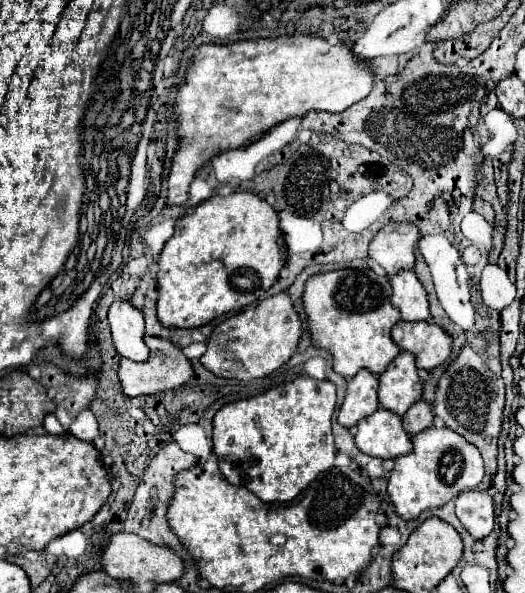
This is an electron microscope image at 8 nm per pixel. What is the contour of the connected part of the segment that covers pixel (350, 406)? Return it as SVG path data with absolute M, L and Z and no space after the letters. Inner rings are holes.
M361 369L353 379L349 379L347 395L339 409L337 421L341 425L353 427L357 425L357 421L373 415L379 409L377 389L379 389L379 377L369 369Z

